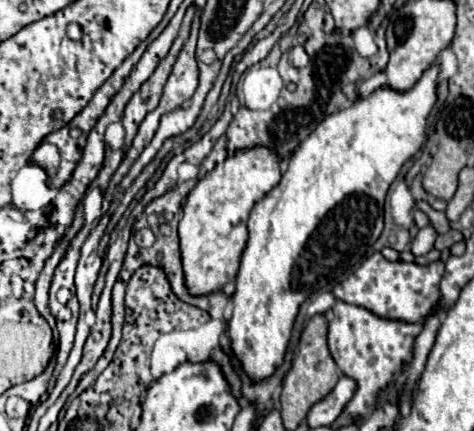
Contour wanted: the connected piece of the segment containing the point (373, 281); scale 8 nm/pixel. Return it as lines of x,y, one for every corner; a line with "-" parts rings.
375,252
347,280
339,282
333,288
333,294
343,302
363,306
383,318
419,322
439,300
439,280
443,276
443,268
445,264
441,260
419,266
415,262
389,262
381,256
381,252

